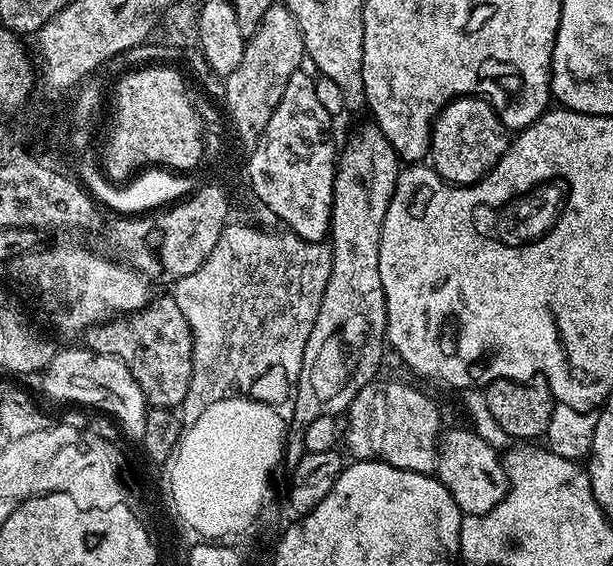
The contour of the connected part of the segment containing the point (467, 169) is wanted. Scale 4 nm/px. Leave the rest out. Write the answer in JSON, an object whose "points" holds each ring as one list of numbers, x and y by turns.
{"points":[[478,95,457,97,434,119,430,135,430,163,447,184,463,185,465,181,480,179,482,153,506,151,509,140,509,129,489,101]]}

